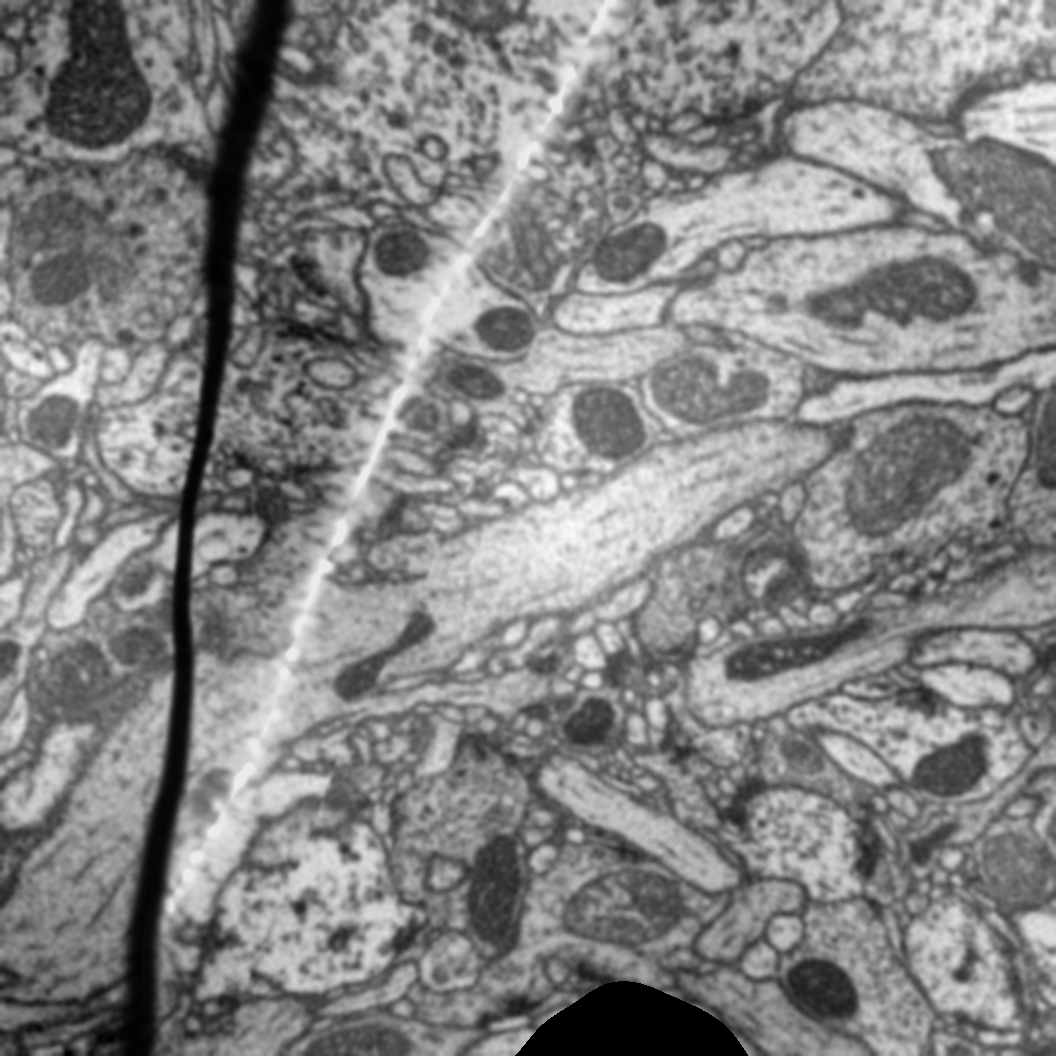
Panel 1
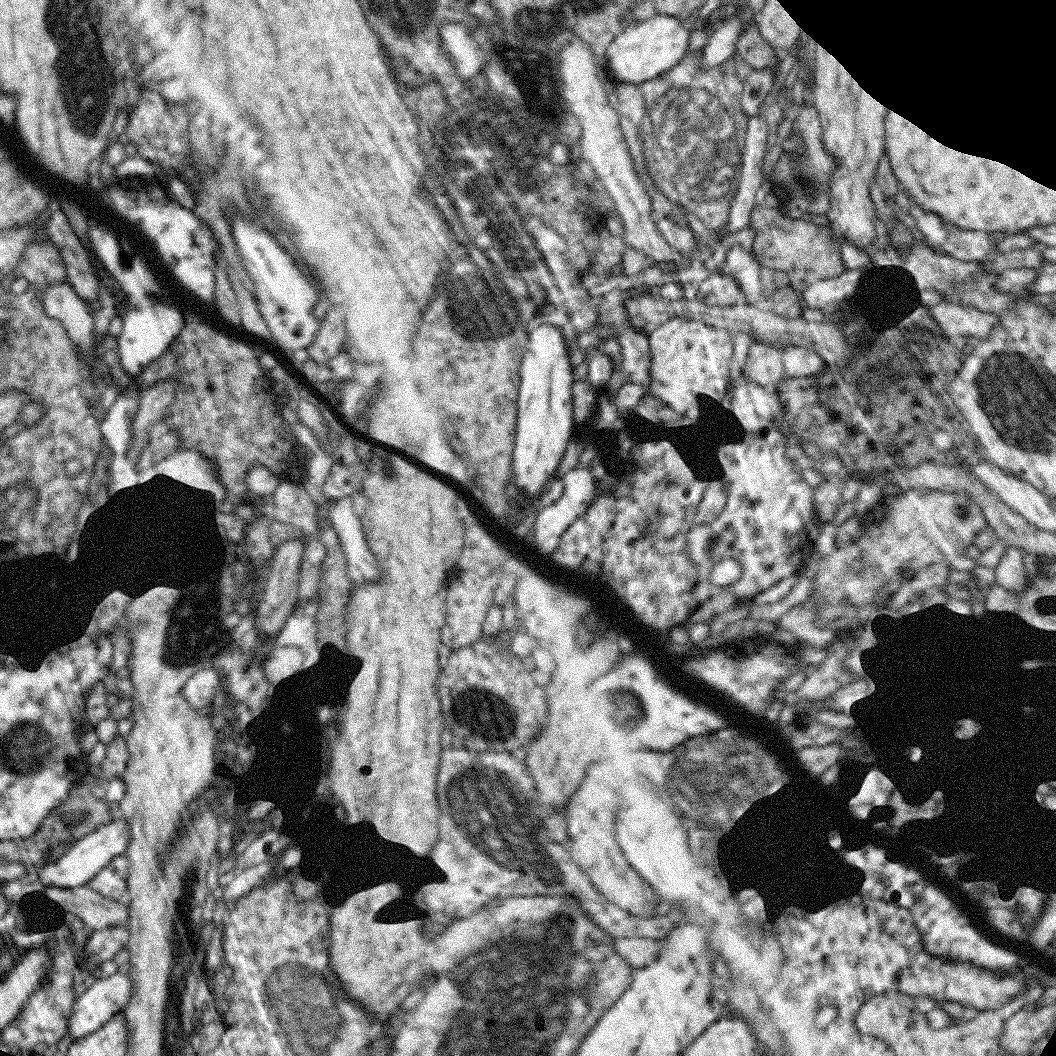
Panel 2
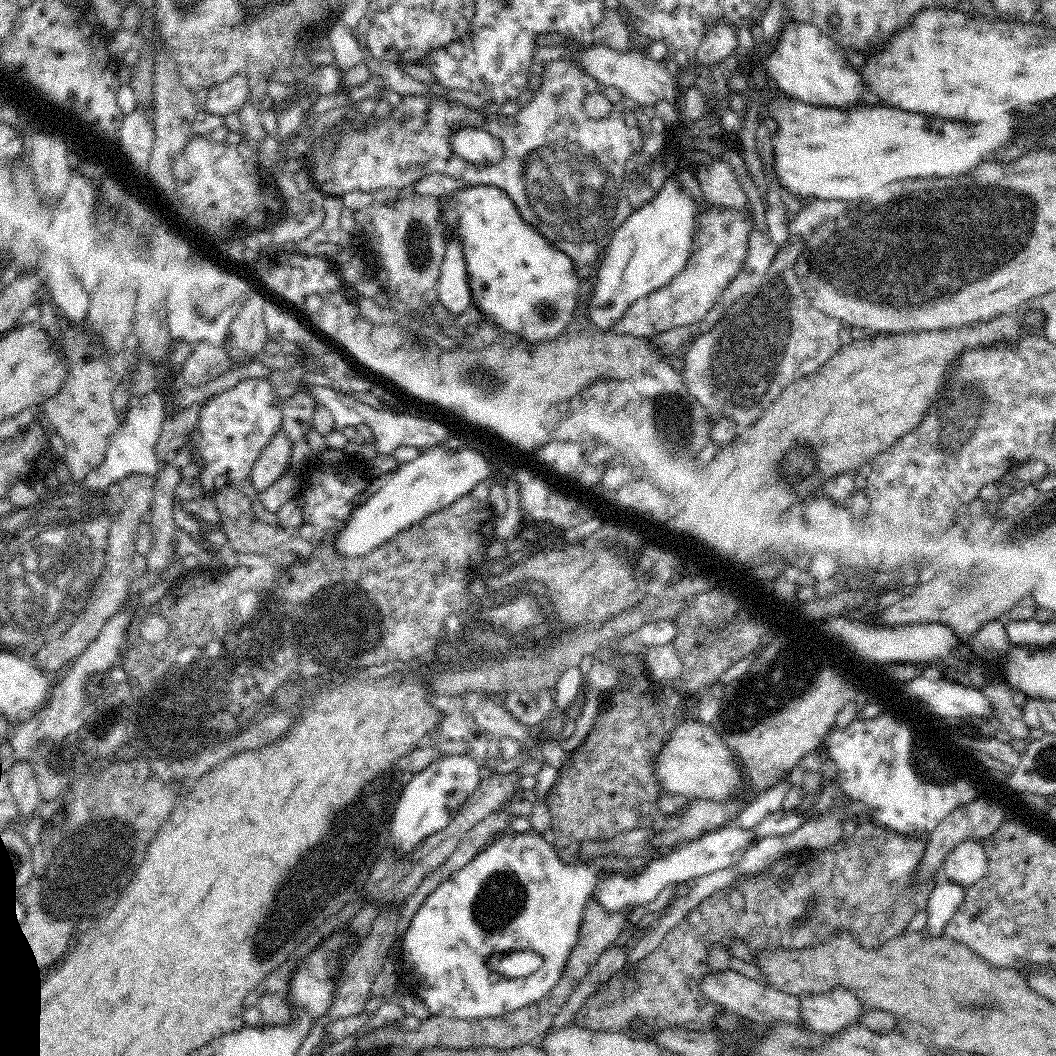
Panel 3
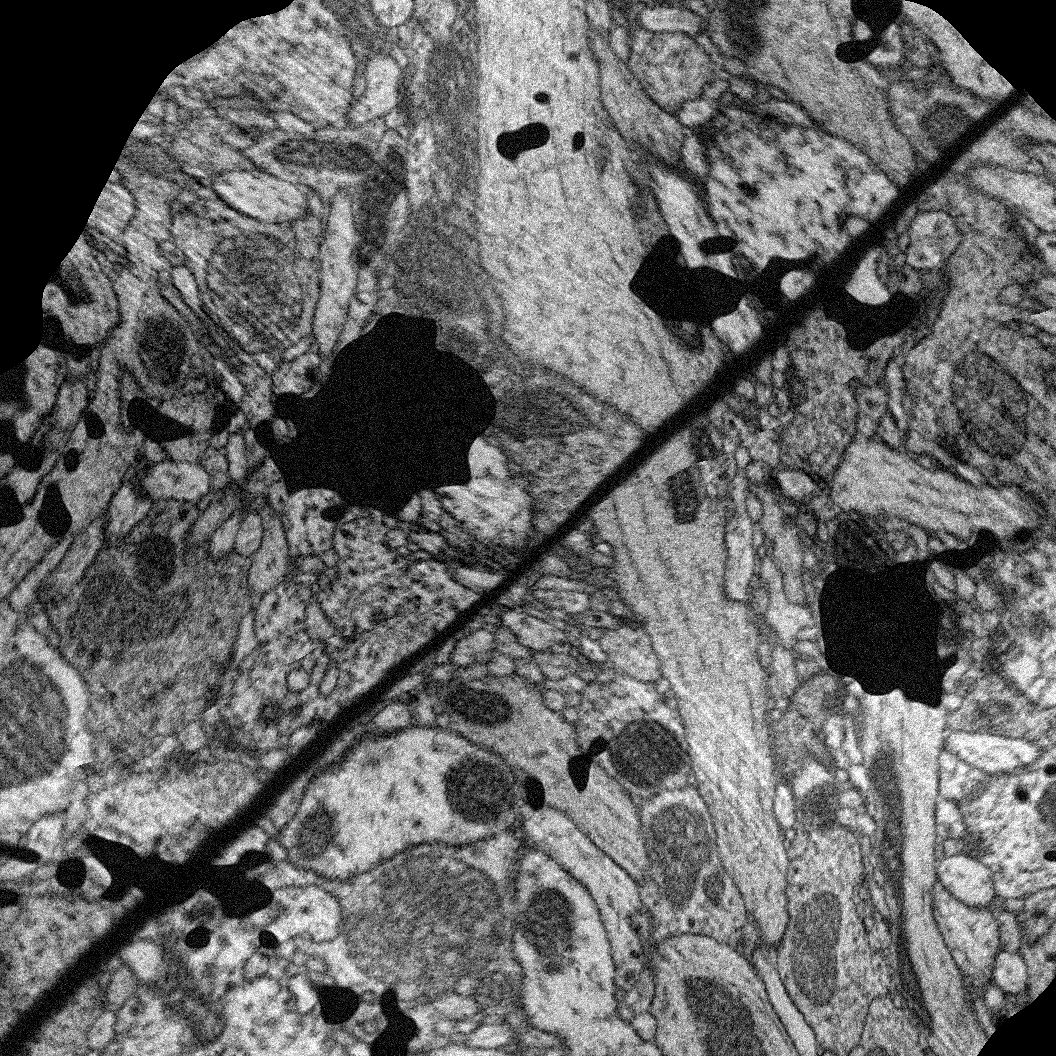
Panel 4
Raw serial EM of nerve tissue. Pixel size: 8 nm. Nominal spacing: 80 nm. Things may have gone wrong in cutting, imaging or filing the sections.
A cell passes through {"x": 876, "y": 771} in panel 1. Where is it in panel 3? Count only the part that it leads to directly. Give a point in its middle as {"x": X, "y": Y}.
{"x": 935, "y": 700}

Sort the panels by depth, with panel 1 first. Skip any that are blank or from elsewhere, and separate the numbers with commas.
1, 4, 2, 3

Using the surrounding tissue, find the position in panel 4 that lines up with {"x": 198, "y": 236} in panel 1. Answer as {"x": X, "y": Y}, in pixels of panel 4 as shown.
{"x": 189, "y": 695}

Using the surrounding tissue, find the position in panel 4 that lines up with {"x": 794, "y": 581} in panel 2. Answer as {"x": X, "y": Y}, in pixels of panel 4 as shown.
{"x": 256, "y": 764}

